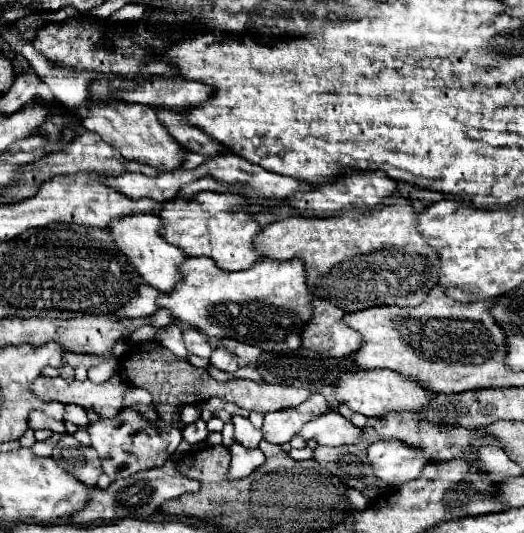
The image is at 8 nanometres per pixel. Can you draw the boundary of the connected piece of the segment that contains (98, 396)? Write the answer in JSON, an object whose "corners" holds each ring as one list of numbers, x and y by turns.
{"corners":[[114,375,104,383,72,381,67,383,60,376,48,378,39,376,30,387,30,391,42,401,62,401,64,405,80,405,84,409,94,409,100,417,118,415,122,409,122,399,128,389,128,383]]}

